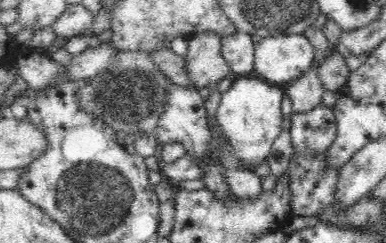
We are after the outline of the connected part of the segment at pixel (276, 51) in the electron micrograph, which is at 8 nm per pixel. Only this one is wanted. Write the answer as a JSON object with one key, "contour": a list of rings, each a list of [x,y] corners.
{"contour":[[[303,34],[275,36],[257,40],[254,71],[268,83],[296,80],[311,65],[316,49]]]}

